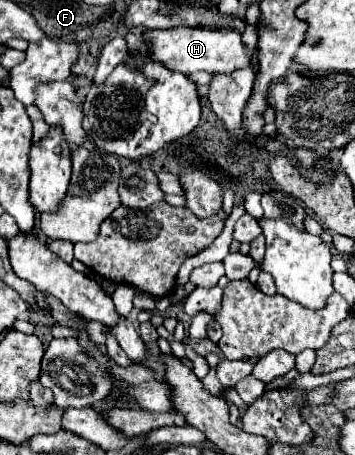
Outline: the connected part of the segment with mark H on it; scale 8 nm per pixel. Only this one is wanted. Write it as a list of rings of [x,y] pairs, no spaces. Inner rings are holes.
[[[170,28],[170,30],[134,30],[126,36],[128,50],[136,52],[144,42],[150,42],[150,58],[174,68],[178,72],[210,72],[210,74],[232,74],[240,68],[250,68],[254,64],[242,36],[230,30],[208,30],[208,28]]]

